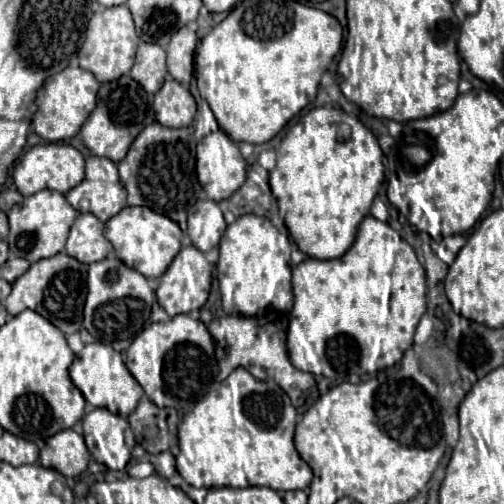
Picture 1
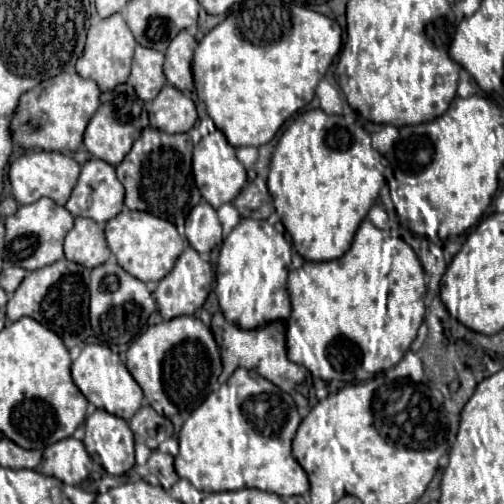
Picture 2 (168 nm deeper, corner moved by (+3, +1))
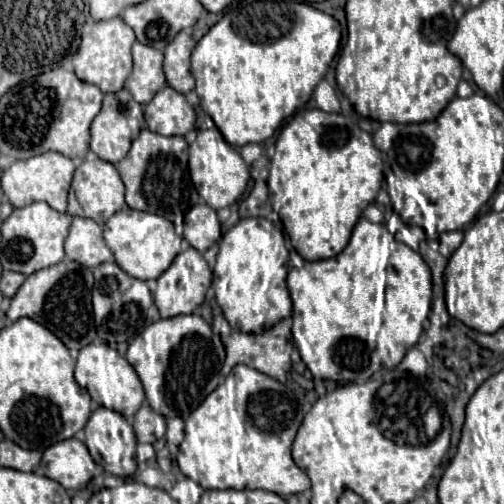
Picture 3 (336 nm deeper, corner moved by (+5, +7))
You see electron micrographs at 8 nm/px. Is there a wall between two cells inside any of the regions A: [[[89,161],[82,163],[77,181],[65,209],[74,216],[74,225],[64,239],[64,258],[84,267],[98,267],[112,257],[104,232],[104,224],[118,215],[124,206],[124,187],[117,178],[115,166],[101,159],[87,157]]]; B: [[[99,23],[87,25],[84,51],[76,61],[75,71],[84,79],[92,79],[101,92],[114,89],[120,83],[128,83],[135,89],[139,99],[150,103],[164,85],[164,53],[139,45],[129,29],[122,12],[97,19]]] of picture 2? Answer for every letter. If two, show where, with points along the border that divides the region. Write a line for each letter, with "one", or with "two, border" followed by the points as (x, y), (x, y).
A: two, border (74, 217), (87, 216), (102, 227)
B: two, border (137, 43), (133, 49), (131, 66), (126, 81)

